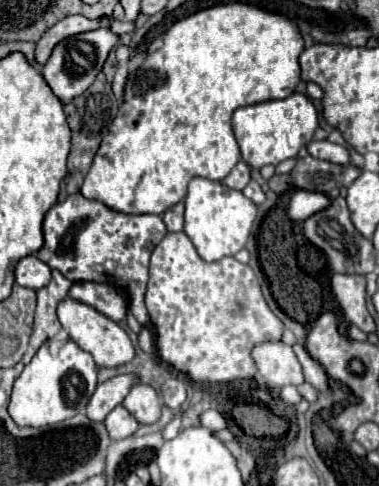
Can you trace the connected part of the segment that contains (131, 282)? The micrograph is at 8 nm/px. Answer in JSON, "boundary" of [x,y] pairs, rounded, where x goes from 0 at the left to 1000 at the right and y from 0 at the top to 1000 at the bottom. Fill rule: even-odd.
{"boundary":[[[185,399],[164,420],[142,420],[116,453],[116,506],[95,523],[132,551],[158,556],[185,580],[264,580],[322,593],[354,654],[380,667],[391,642],[380,601],[391,580],[391,535],[417,498],[438,486],[427,444],[354,444],[285,428],[269,416]]]}

